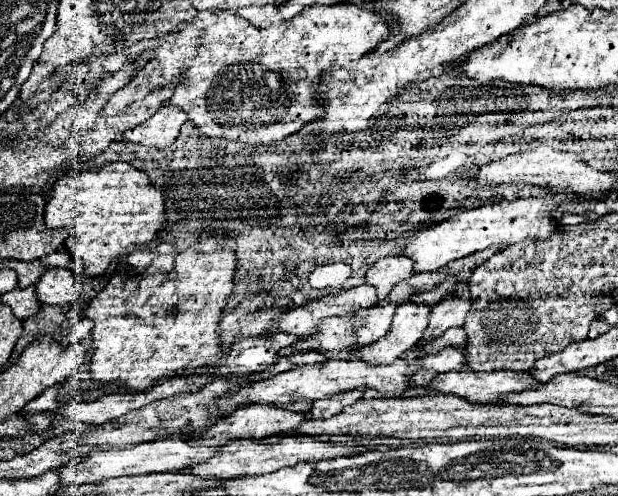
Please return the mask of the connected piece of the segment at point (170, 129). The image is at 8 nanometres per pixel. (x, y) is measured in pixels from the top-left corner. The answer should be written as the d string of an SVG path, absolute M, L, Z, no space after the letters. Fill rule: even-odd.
M164 105L150 119L136 125L134 129L128 129L124 133L124 141L164 149L176 141L180 127L186 119L188 117L184 111L180 111L180 107Z

